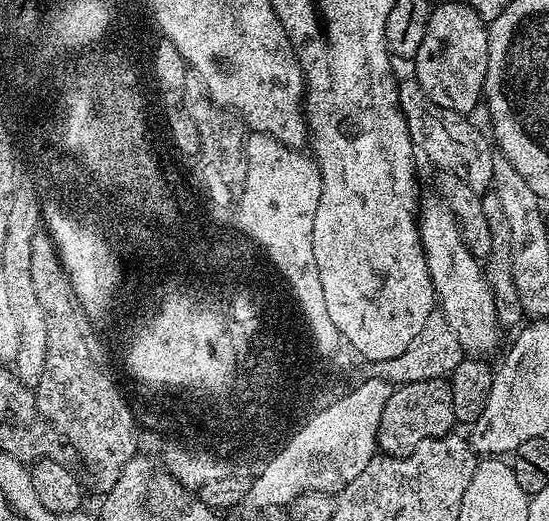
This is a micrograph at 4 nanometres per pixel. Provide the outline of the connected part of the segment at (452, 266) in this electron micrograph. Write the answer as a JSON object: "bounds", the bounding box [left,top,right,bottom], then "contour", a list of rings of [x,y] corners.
{"bounds":[418,197,500,357],"contour":[[[437,197],[423,198],[418,216],[418,232],[422,238],[424,257],[428,261],[428,273],[432,277],[437,306],[441,308],[465,352],[482,357],[487,354],[485,351],[496,350],[500,330],[497,301],[483,264],[474,258],[462,240],[452,209],[448,209],[448,205]]]}

